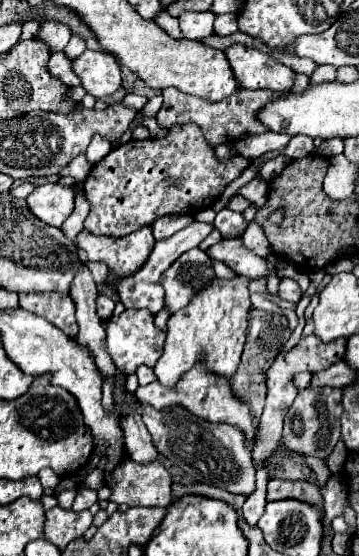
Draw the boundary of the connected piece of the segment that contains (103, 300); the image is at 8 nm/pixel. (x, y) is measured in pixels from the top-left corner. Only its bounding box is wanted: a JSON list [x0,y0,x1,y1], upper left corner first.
[96,294,114,320]

